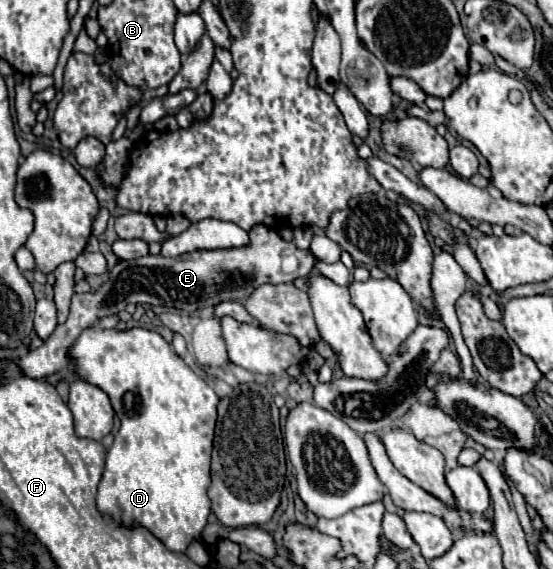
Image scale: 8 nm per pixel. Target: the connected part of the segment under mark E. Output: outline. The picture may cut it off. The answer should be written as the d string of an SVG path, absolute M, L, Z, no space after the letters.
M255 225L249 231L251 245L235 251L195 251L185 253L175 259L163 255L147 255L133 261L117 261L109 271L109 281L97 291L75 293L71 299L71 313L67 323L57 325L53 335L39 347L17 359L21 375L29 379L45 379L61 369L69 367L69 345L77 341L83 329L93 327L103 317L117 315L125 311L129 303L133 305L163 305L181 311L197 311L201 307L215 307L221 301L245 301L249 293L263 283L291 283L297 277L307 277L313 271L315 257L311 251L299 249L297 245L281 239L275 229L267 225Z

